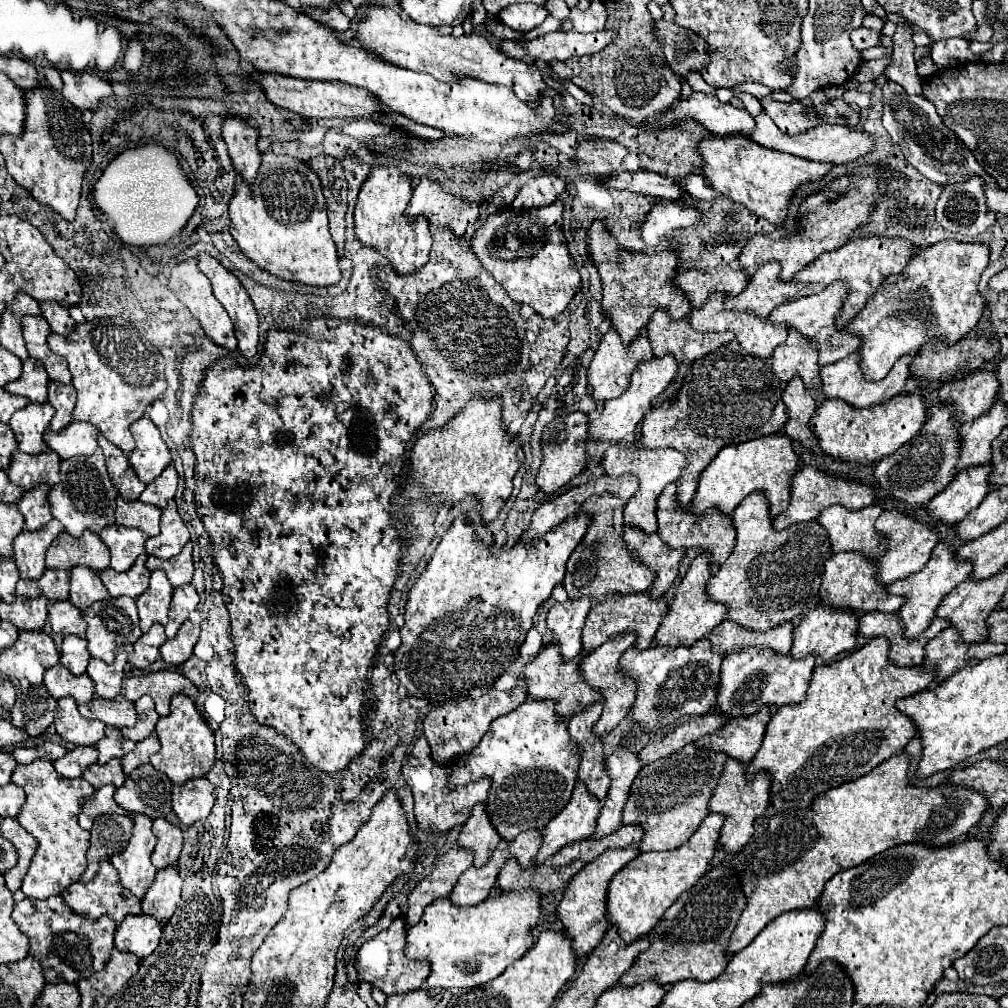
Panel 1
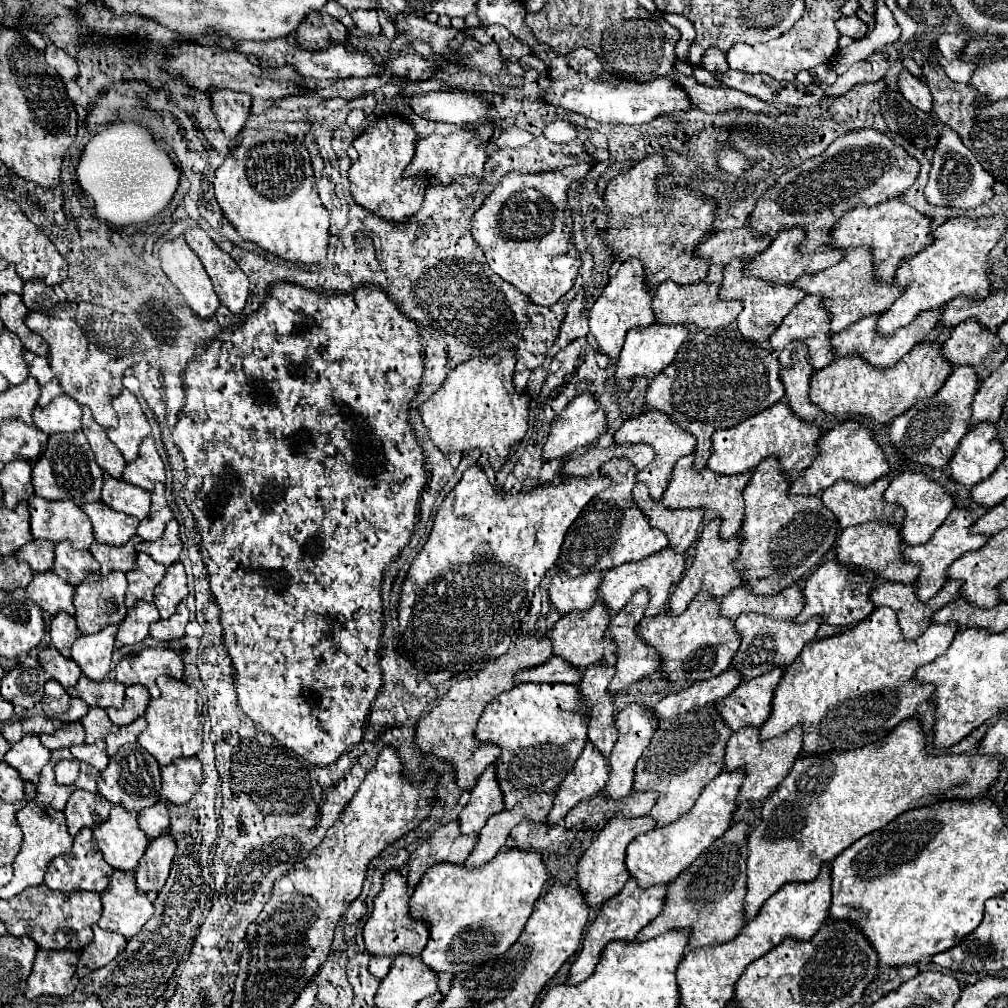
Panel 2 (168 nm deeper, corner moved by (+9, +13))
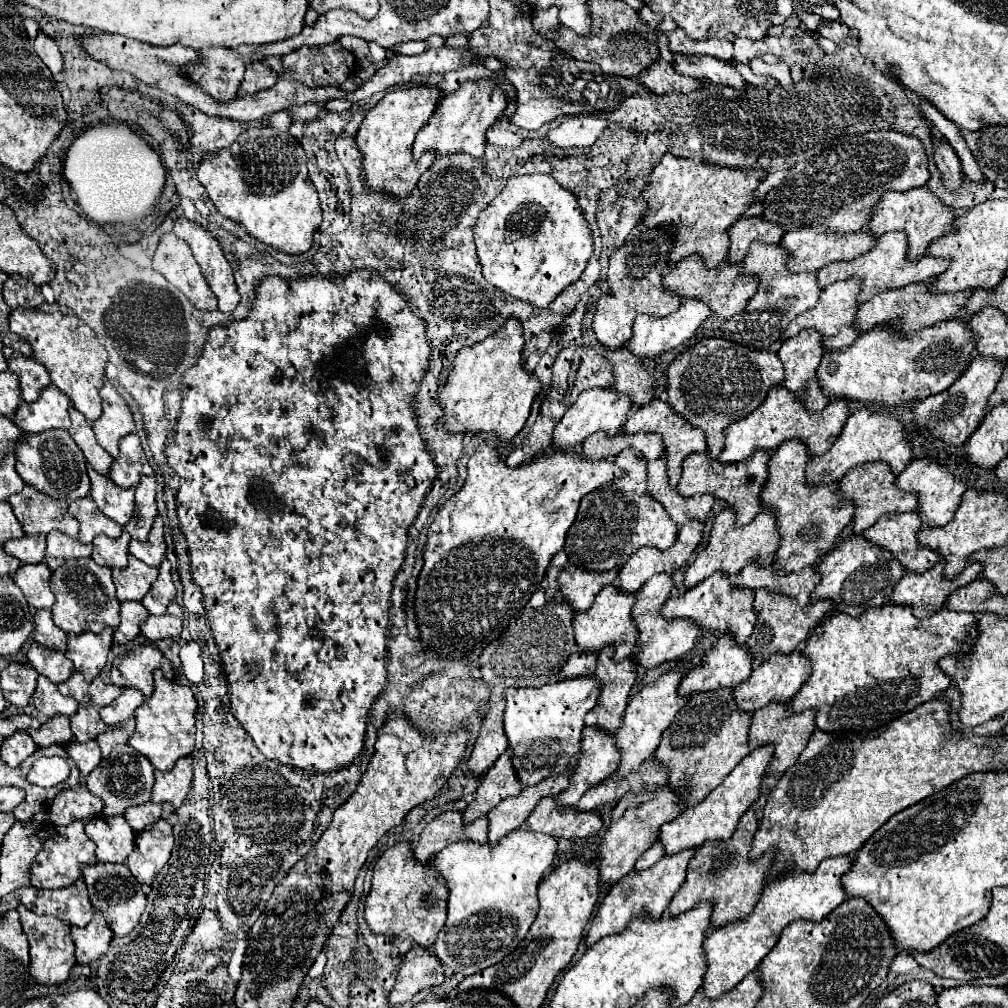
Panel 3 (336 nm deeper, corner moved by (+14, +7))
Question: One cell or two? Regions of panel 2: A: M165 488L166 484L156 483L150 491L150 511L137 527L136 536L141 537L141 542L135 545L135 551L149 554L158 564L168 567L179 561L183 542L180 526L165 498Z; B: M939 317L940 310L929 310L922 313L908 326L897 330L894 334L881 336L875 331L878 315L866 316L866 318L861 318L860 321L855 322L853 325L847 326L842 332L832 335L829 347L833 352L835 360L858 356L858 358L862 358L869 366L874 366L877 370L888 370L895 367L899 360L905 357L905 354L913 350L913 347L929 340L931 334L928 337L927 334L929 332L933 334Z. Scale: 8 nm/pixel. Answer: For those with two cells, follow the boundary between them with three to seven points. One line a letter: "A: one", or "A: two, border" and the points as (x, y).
A: two, border (173, 519), (164, 527), (159, 537), (153, 540), (141, 541)
B: one

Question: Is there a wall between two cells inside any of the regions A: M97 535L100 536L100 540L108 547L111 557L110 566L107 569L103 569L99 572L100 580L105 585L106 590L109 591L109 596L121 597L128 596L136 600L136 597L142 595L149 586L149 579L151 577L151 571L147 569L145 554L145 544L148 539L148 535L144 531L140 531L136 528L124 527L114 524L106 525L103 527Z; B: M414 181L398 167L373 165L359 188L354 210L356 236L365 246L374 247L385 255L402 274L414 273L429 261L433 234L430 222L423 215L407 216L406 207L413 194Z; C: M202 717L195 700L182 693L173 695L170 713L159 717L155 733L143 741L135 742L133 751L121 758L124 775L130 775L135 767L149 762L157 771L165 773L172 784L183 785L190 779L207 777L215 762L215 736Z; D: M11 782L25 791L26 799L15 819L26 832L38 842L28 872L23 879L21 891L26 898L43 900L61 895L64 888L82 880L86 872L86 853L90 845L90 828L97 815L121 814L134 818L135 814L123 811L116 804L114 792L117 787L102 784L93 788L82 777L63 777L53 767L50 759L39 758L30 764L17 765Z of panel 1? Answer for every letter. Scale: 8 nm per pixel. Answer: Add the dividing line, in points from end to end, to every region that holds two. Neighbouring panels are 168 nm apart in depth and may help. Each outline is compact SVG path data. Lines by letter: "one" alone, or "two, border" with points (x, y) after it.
A: two, border (144, 554), (140, 554), (126, 570), (118, 571), (108, 566)
B: one
C: two, border (155, 731), (160, 745), (149, 761)
D: two, border (95, 788), (81, 801), (77, 815), (77, 822), (88, 830)

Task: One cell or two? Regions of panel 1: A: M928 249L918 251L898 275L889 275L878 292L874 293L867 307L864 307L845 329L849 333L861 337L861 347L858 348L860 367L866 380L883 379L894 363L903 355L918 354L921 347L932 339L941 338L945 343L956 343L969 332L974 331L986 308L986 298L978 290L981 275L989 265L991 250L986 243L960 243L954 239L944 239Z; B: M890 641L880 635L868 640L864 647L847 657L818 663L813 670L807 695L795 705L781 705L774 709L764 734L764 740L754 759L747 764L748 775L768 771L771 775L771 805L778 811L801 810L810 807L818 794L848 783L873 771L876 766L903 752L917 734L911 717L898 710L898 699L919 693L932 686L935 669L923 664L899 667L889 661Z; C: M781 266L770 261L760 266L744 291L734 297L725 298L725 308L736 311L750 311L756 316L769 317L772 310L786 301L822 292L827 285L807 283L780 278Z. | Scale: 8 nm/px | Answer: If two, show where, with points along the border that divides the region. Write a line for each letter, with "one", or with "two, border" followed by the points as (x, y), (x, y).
A: one
B: one
C: one

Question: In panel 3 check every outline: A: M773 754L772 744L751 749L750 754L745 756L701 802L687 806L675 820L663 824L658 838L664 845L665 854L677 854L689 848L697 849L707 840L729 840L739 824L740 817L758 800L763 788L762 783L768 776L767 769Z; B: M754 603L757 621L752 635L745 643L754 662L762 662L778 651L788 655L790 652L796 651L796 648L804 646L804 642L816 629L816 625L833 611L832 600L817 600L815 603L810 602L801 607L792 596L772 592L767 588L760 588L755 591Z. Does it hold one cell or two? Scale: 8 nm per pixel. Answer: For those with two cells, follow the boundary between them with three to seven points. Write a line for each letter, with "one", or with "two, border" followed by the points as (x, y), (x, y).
A: one
B: one

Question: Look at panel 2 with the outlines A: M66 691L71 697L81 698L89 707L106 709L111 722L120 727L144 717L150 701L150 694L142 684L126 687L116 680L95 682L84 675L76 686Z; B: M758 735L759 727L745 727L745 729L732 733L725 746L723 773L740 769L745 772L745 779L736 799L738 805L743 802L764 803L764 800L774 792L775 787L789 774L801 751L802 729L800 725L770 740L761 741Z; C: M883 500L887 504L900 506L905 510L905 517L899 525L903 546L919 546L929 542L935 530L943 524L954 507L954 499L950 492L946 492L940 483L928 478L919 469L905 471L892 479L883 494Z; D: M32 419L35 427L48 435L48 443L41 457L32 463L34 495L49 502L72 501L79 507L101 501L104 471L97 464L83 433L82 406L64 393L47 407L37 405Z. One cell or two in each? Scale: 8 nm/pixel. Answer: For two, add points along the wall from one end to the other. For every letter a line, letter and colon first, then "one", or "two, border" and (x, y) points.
A: two, border (126, 687), (124, 690), (124, 701), (121, 705), (106, 709)
B: one
C: one
D: two, border (81, 430), (77, 429), (75, 431), (51, 433), (48, 435)

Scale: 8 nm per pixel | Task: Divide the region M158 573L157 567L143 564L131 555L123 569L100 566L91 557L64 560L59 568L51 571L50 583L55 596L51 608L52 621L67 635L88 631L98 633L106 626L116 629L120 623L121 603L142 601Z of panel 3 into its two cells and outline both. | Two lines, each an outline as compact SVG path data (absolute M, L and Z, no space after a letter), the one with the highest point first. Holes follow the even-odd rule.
M129 555L128 565L123 569L112 568L113 582L117 599L121 603L142 601L158 577L157 567L143 564L138 558Z
M91 557L69 558L51 571L50 583L55 596L52 621L67 635L88 631L98 633L106 626L118 627L121 602L117 599L112 570L108 566L96 564Z

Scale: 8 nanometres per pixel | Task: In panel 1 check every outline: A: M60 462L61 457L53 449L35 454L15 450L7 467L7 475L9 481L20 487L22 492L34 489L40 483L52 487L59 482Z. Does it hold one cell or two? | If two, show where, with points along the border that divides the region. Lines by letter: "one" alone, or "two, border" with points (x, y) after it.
A: one

